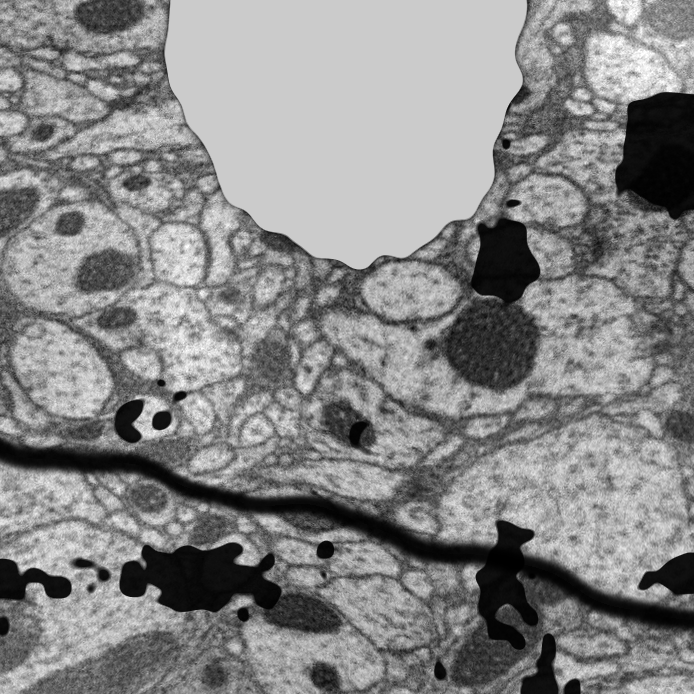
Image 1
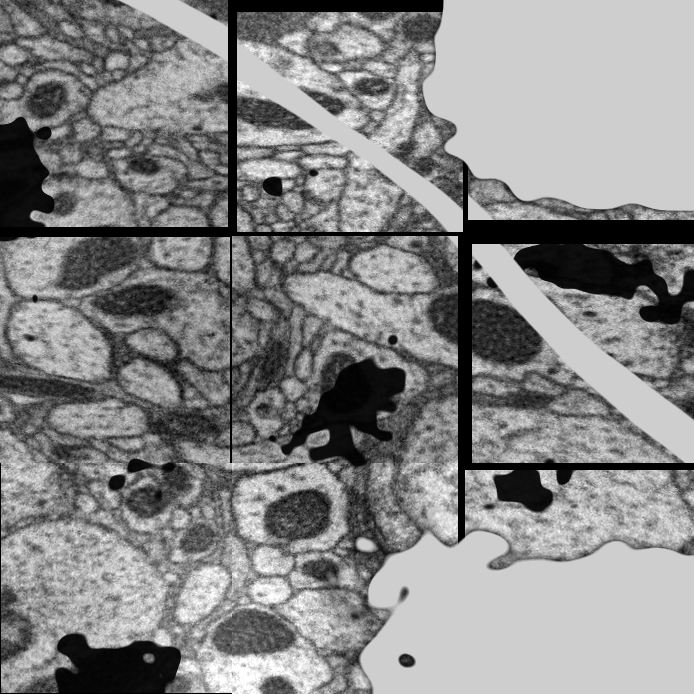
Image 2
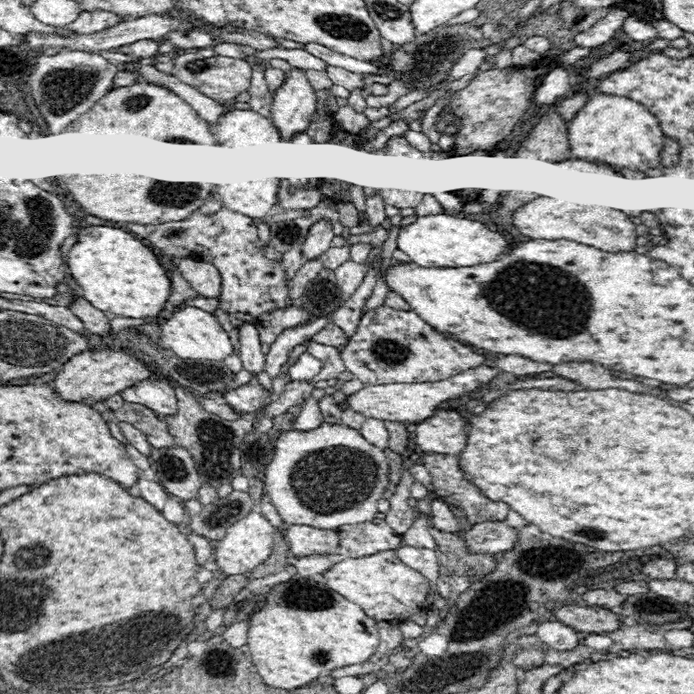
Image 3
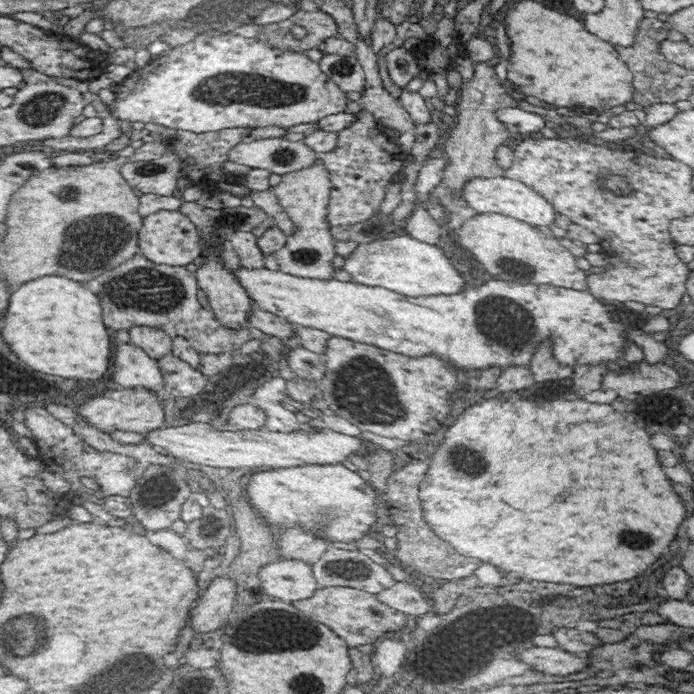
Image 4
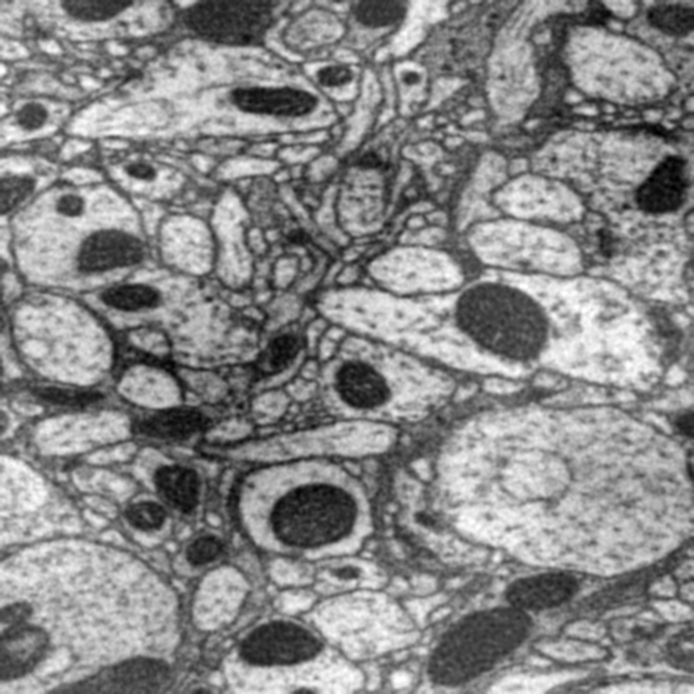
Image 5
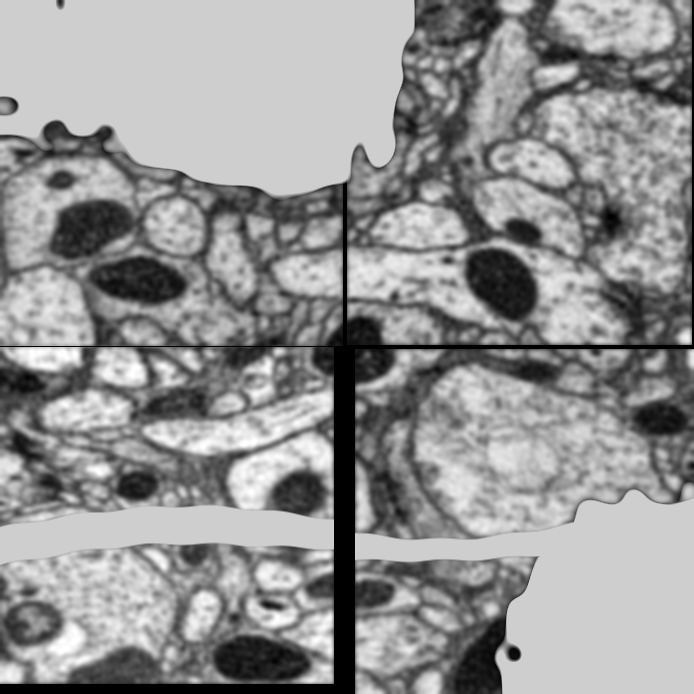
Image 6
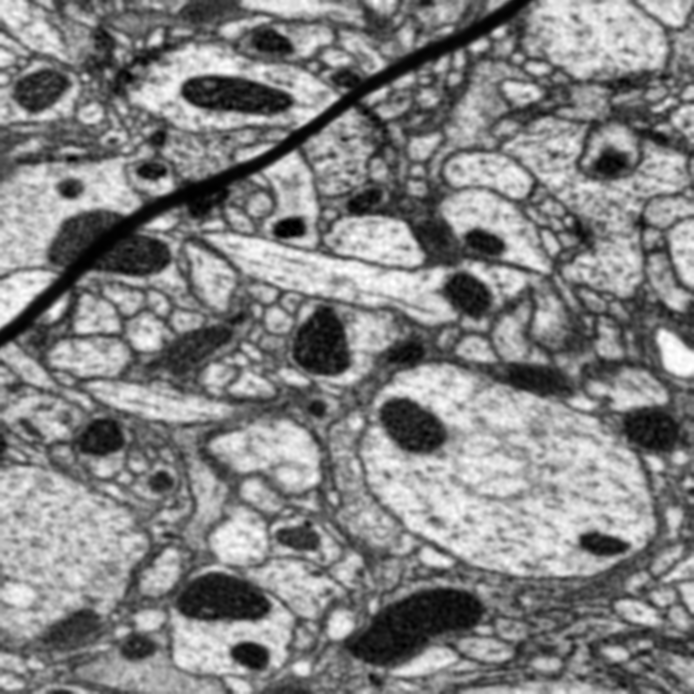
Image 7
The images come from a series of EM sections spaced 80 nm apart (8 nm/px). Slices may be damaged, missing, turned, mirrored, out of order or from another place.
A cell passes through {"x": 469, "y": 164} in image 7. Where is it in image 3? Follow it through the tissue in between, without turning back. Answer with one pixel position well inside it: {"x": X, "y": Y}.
{"x": 616, "y": 131}

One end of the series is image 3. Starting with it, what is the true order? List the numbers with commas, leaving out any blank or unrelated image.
3, 1, 5, 2, 6, 4, 7

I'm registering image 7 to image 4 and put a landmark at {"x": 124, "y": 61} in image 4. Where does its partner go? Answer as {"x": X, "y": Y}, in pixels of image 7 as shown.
{"x": 118, "y": 52}

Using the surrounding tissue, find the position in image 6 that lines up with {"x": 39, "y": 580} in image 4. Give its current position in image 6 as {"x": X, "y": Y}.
{"x": 44, "y": 572}

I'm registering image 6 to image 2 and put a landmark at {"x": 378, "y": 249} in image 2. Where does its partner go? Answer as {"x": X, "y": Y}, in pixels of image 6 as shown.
{"x": 403, "y": 210}

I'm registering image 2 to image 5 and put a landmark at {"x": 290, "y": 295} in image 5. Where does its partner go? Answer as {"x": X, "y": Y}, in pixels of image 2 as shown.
{"x": 283, "y": 286}

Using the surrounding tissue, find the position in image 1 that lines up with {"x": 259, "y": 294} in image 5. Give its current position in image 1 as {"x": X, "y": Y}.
{"x": 245, "y": 300}

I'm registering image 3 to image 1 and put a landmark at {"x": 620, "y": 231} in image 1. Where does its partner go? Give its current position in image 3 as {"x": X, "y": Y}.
{"x": 687, "y": 215}

